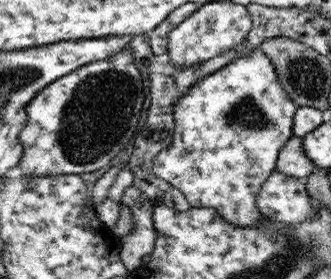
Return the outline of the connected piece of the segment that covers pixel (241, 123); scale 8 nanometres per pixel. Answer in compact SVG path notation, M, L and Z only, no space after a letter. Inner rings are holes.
M259 47L250 55L236 58L217 72L198 80L187 89L184 97L177 101L173 109L175 130L171 144L163 149L153 163L154 173L177 187L188 200L192 208L214 208L221 218L238 227L255 227L270 236L278 233L290 233L292 225L272 221L262 215L257 205L257 195L265 181L276 171L279 153L294 136L293 121L297 105L288 97L276 75L271 58ZM262 223L268 223L264 228Z

